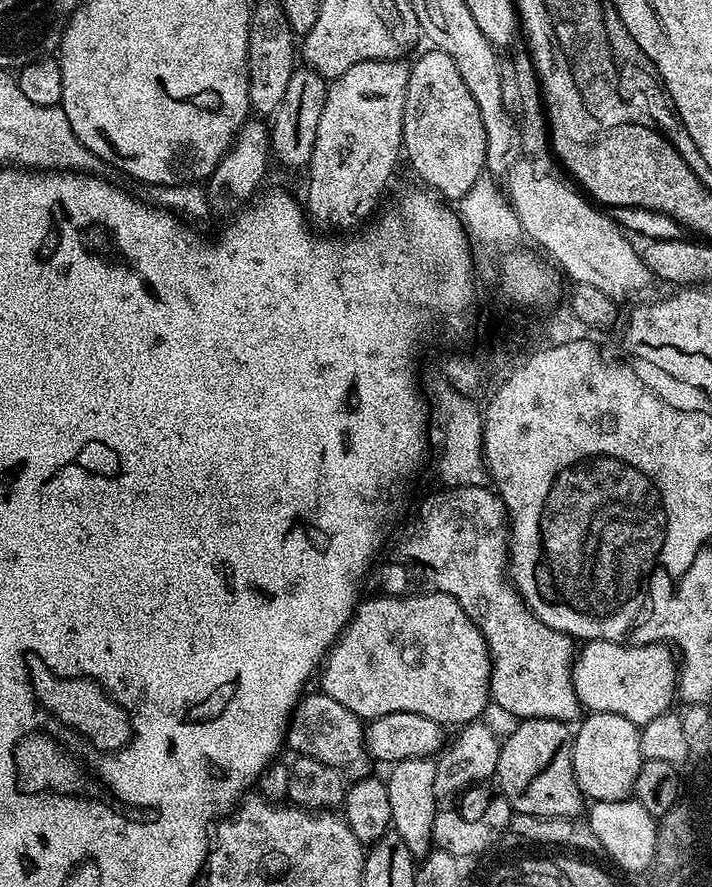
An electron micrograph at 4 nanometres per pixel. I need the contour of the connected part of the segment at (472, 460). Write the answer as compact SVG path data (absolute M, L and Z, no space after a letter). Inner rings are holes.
M443 386L434 396L432 426L438 432L438 474L447 487L478 485L487 487L491 481L483 450L483 415L471 397L463 396L450 386Z

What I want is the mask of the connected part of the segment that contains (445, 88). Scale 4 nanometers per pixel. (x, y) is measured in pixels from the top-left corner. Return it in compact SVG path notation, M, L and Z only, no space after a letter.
M429 47L427 51L422 53L416 61L411 61L408 70L406 106L404 107L404 147L402 152L406 160L412 163L417 178L424 183L421 185L427 186L445 201L459 202L466 194L466 190L470 190L470 186L474 186L474 182L478 182L478 178L485 175L488 163L488 139L486 138L486 130L482 126L482 114L478 114L478 106L474 103L474 98L470 98L470 90L466 90L466 82L462 82L462 74L458 74L458 66L454 66L454 58L450 58L450 54L446 54L437 48Z

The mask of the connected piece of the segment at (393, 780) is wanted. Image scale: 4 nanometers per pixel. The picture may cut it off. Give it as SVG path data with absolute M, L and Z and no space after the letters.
M427 756L406 758L391 765L387 772L386 783L390 794L390 810L392 811L391 831L398 833L402 842L406 842L413 857L423 858L434 848L432 831L434 830L434 818L438 811L438 797L434 790L436 761Z

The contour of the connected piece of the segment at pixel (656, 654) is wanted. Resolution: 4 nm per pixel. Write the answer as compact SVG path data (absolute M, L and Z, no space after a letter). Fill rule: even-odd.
M589 640L583 645L584 648L575 653L574 663L572 666L572 688L576 691L576 697L580 699L581 705L589 713L593 712L609 712L610 714L622 714L622 718L626 718L630 722L634 722L637 726L643 726L646 722L654 722L654 718L658 718L658 714L669 711L673 707L672 699L677 699L678 693L676 690L676 678L678 675L678 660L674 655L673 649L667 644L654 644L651 642L645 642L645 644L637 643L633 646L631 643L625 642L623 644L615 644L609 640Z

